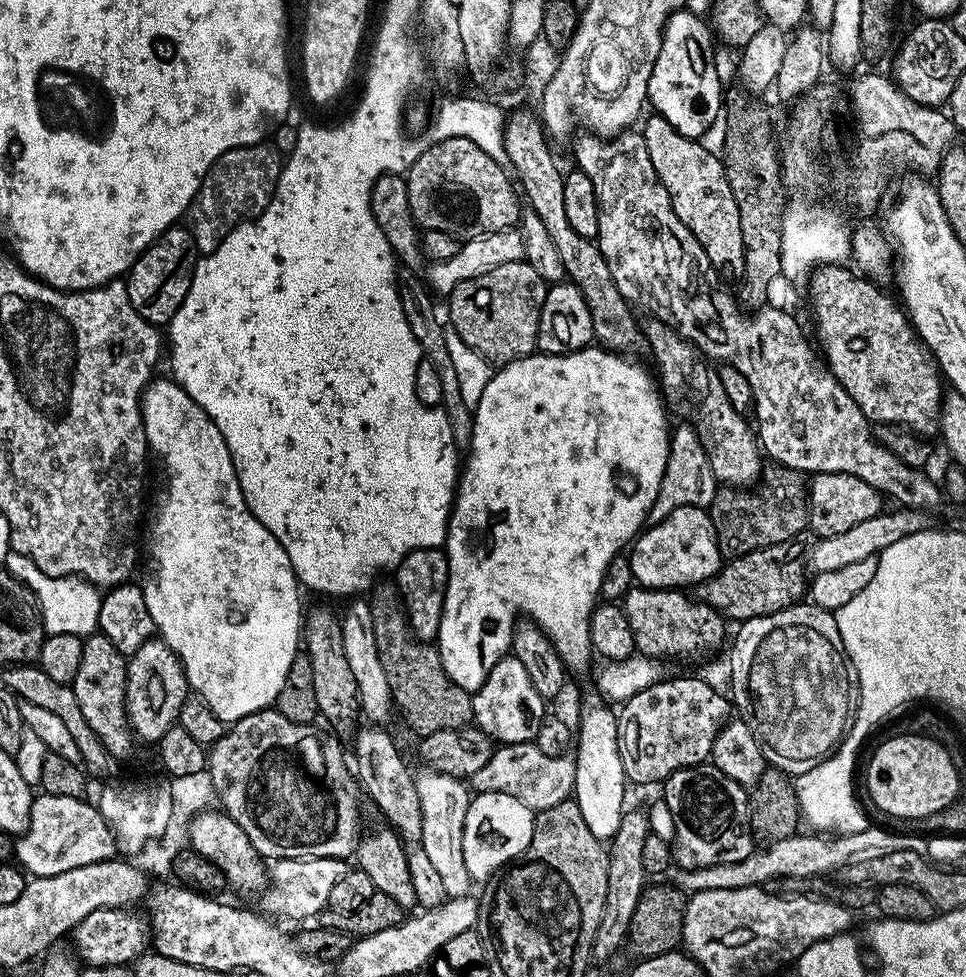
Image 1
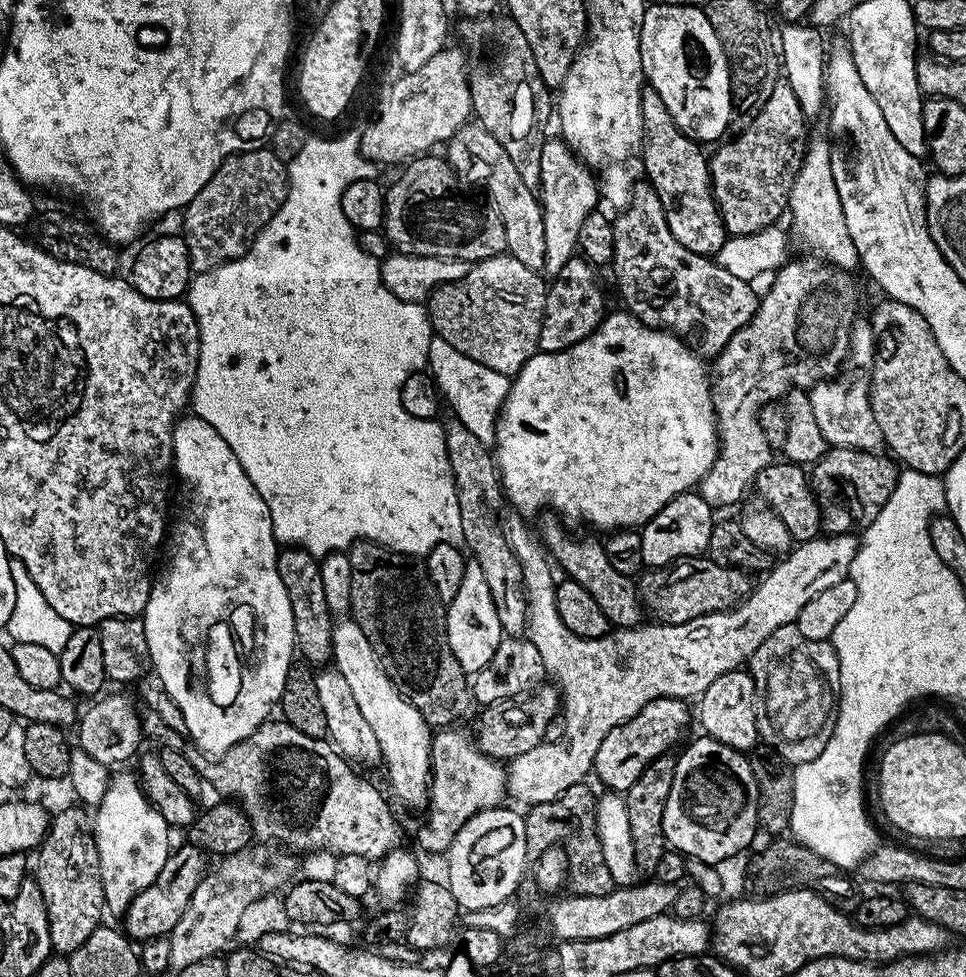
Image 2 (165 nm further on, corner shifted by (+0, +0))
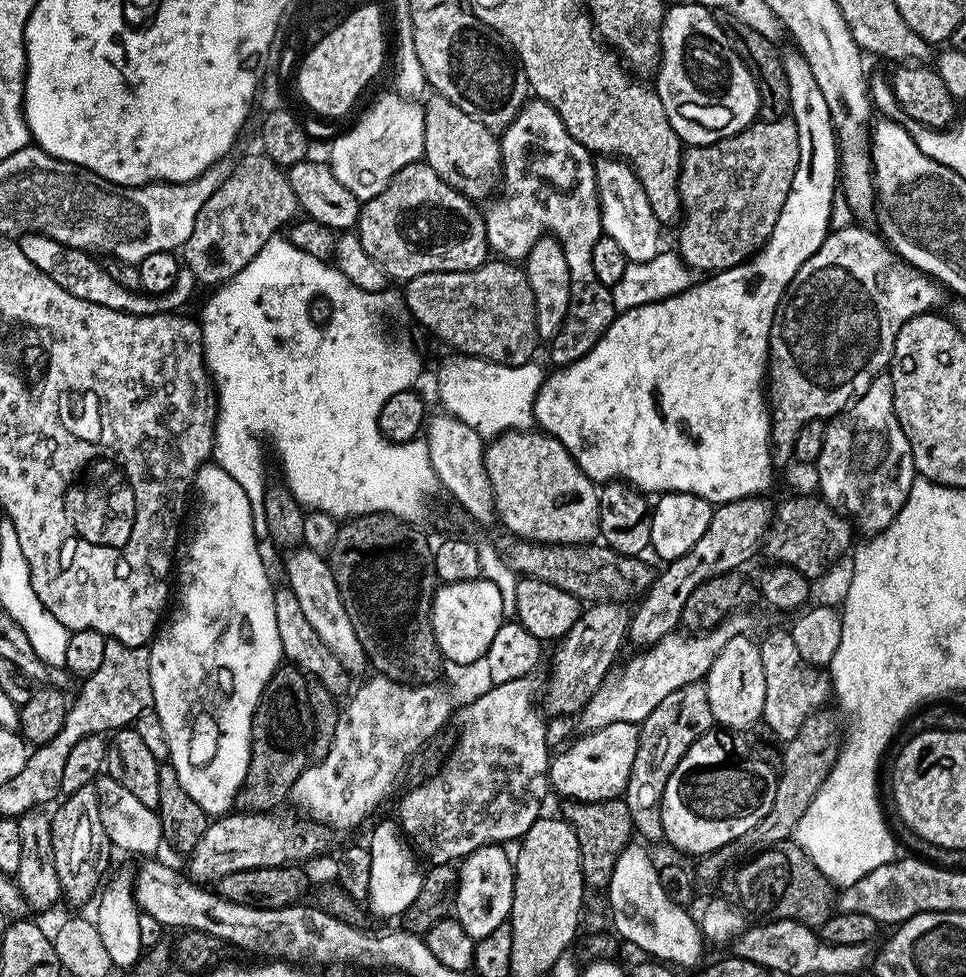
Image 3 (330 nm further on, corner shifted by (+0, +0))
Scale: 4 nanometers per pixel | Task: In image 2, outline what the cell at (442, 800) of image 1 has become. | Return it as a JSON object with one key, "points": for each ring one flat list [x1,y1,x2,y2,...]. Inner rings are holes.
{"points":[[351,618,335,625,332,630,331,663,346,678,350,690,354,694,354,702,358,702,358,710,366,722,370,722,370,730,374,730,380,747,380,759,383,766,388,767,388,780,392,783,392,792,408,808,423,809,428,802,428,785,432,782,432,737,433,729,414,710,414,706,386,678,386,670,382,670,380,659,374,654,370,642,366,642,366,634]]}

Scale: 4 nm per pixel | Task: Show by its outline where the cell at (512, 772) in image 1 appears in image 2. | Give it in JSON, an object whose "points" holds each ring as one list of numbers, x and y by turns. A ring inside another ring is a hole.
{"points":[[512,510,507,513,503,521,504,533,508,539,510,550,518,558,522,566,522,578,526,590,526,602,528,603,527,639,534,642,538,654,542,657,542,666,545,673,561,689,566,690,562,696,562,715,566,722,566,734,553,744,541,743,534,746,534,750,526,750,526,754,518,754,506,768,506,792,509,797,521,800,525,806,541,804,556,800,570,786,585,783,593,771,598,746,602,746,602,738,610,734,619,724,624,724,642,710,650,702,654,702,660,696,674,696,677,698,699,697,701,692,718,678,727,672,737,671,741,666,747,665,752,659,754,650,787,624,795,624,798,618,798,610,810,602,822,590,830,590,837,582,849,579,854,554,858,547,855,535,834,536,821,534,814,540,806,540,797,543,792,551,783,557,781,562,773,563,768,569,764,580,753,587,743,602,728,612,715,612,702,618,694,618,690,622,681,624,662,624,659,622,644,622,634,628,616,628,610,630,602,638,582,638,570,630,558,618,558,602,556,601,557,581,552,580,553,565,546,555,546,549,537,537,528,530,519,512]]}

